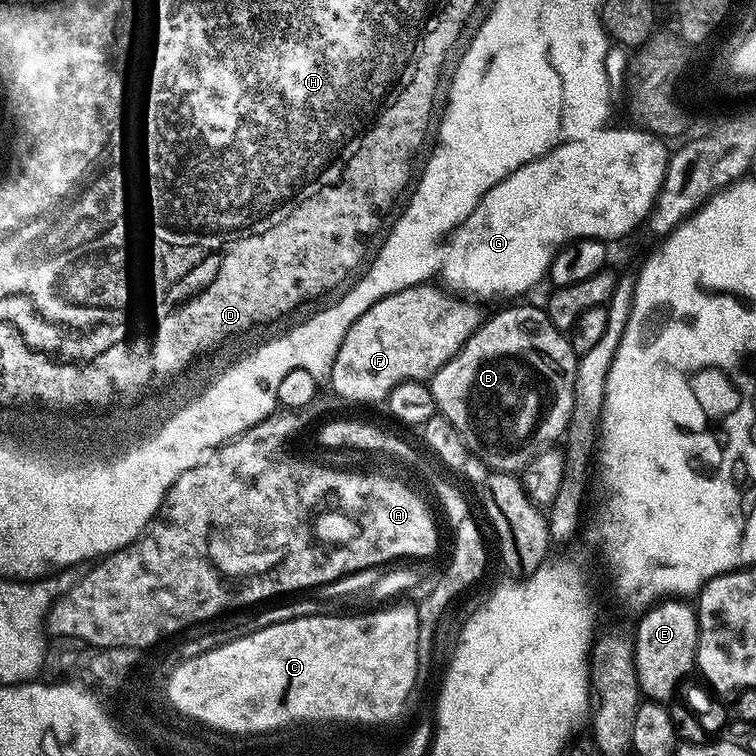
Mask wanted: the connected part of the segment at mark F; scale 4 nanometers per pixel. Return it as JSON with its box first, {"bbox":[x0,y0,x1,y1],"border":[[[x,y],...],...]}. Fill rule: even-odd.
{"bbox":[330,282,482,404],"border":[[[432,282],[412,285],[382,297],[350,326],[330,377],[333,390],[342,399],[352,404],[387,401],[394,386],[407,380],[431,381],[435,372],[460,353],[465,342],[480,328],[482,315],[474,305],[434,285]]]}

